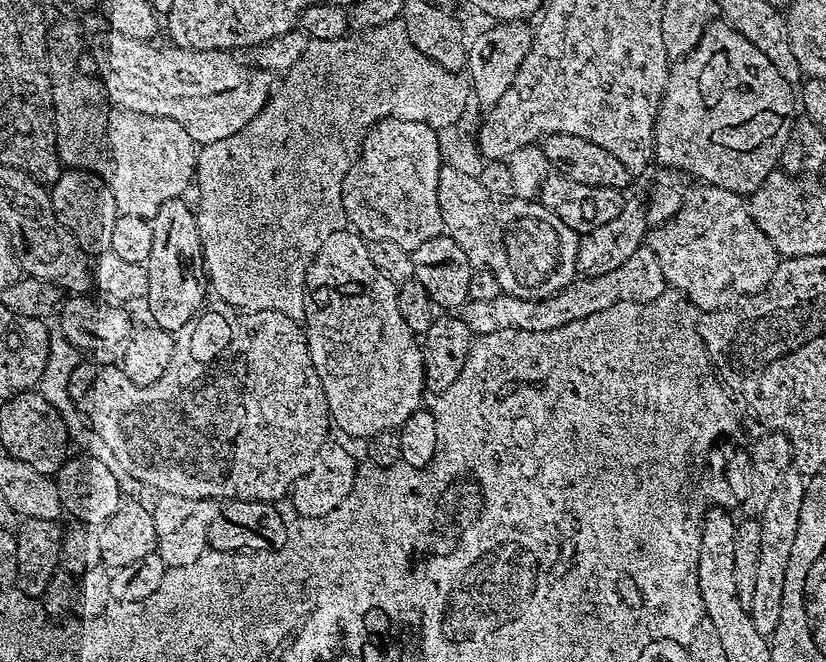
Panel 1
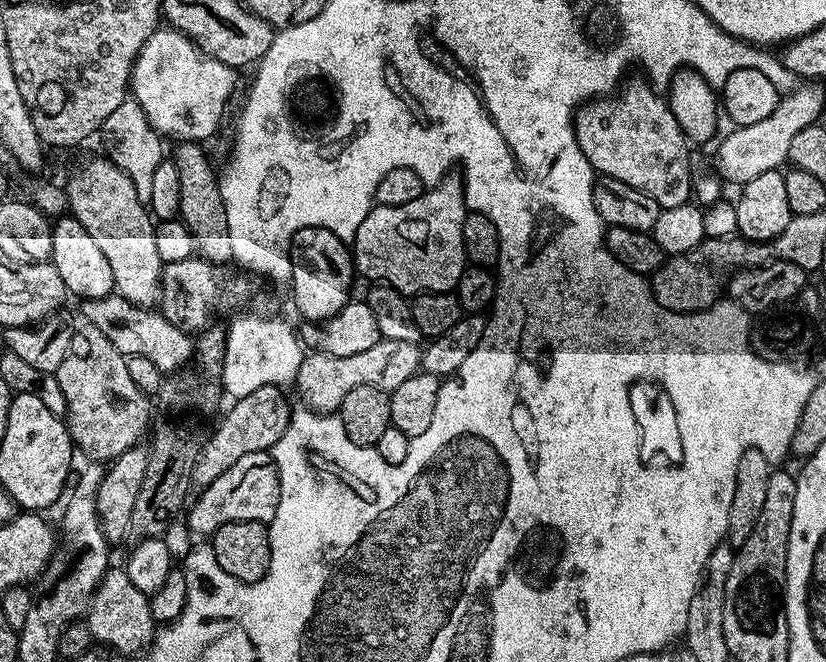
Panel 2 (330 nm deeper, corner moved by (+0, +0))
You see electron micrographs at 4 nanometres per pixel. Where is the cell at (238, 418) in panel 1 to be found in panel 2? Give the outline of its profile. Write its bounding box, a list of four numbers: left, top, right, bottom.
[54,323,153,462]

